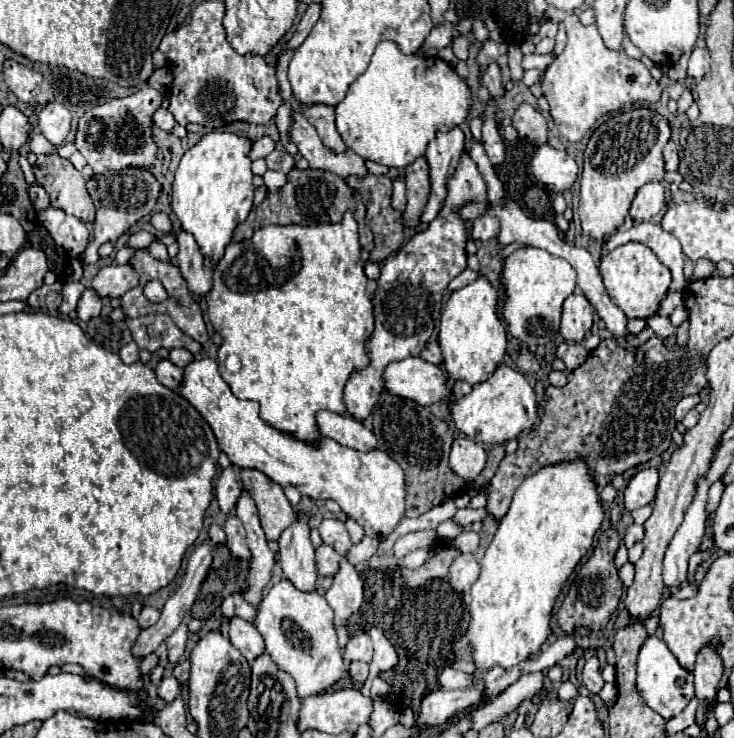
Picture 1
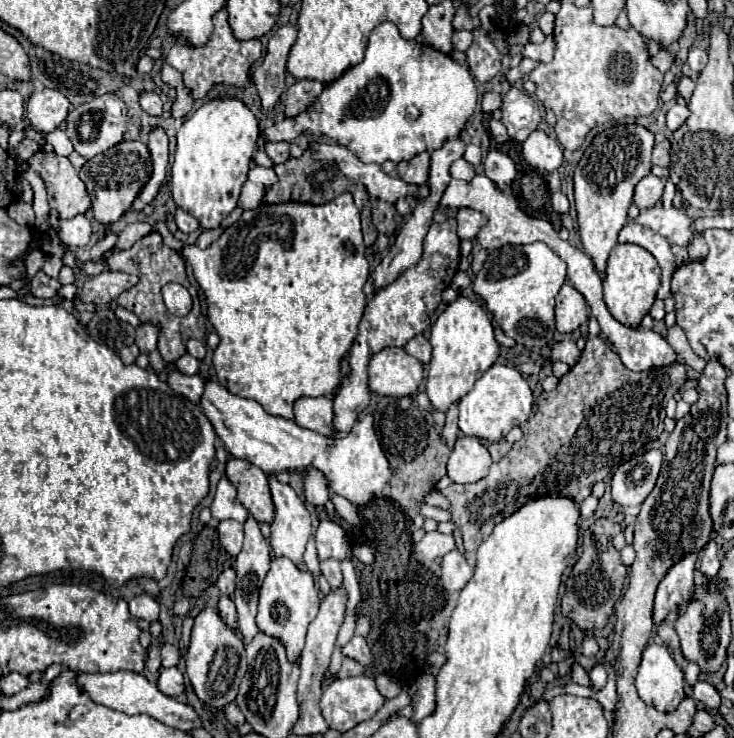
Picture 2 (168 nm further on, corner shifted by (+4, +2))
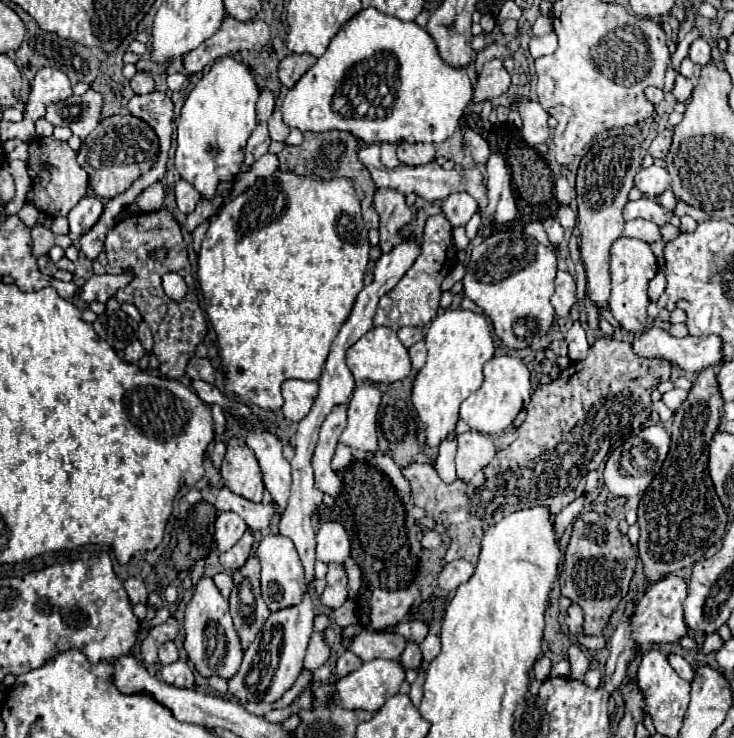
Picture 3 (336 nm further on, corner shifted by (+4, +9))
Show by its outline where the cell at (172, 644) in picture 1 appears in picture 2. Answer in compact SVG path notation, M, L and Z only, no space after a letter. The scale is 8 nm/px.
M163 644L161 646L161 658L163 658L163 668L169 668L169 666L177 666L179 658L181 658L181 650L173 644Z

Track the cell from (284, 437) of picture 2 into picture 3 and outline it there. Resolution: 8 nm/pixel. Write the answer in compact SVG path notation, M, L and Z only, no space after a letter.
M369 381L355 387L351 395L341 441L353 449L357 459L367 459L369 451L377 451L377 411L381 395L377 385Z

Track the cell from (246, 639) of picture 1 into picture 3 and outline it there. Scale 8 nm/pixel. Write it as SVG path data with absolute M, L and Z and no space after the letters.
M221 571L221 573L217 573L217 575L213 577L213 581L215 581L215 585L219 587L221 595L223 595L223 597L229 597L231 587L233 587L233 579L231 579L231 575L225 573L225 571Z

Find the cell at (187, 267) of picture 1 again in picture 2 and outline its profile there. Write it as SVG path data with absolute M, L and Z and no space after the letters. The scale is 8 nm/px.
M177 210L177 214L175 214L175 222L177 222L177 228L179 228L181 232L185 232L185 234L191 234L191 232L195 232L195 230L199 228L197 220L195 220L191 214L183 212L183 210Z

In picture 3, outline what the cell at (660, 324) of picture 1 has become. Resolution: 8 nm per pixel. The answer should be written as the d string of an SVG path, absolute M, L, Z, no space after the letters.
M659 271L659 273L649 281L649 297L651 297L651 301L657 301L659 295L663 293L663 289L665 289L665 275L663 275L663 271Z

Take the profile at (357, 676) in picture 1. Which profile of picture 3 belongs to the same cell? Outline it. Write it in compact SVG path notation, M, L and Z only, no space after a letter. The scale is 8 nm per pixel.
M349 649L337 659L337 669L335 669L335 677L341 679L345 675L349 675L351 671L359 669L363 665L363 661L359 661L359 657L355 657L355 653L351 653Z

